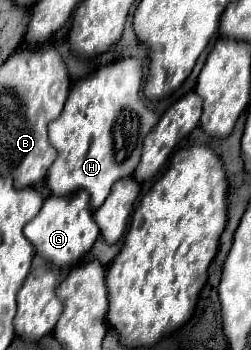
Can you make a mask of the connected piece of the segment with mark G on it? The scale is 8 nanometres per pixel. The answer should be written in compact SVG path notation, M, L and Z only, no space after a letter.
M81 189L65 197L57 197L57 195L47 197L41 211L29 225L25 225L23 233L31 241L35 251L47 261L51 261L53 265L59 265L59 267L77 265L81 257L93 247L99 235L99 227L93 221L93 211L89 205L89 193Z

